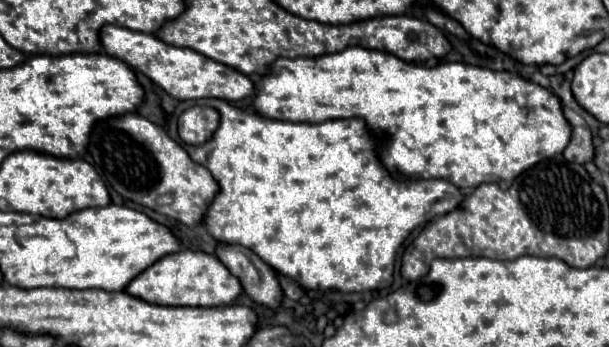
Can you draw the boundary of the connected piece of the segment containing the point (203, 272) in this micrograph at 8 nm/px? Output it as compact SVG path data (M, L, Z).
M179 250L163 256L151 268L135 276L125 286L125 292L159 306L227 306L243 292L243 288L219 258L205 252Z

